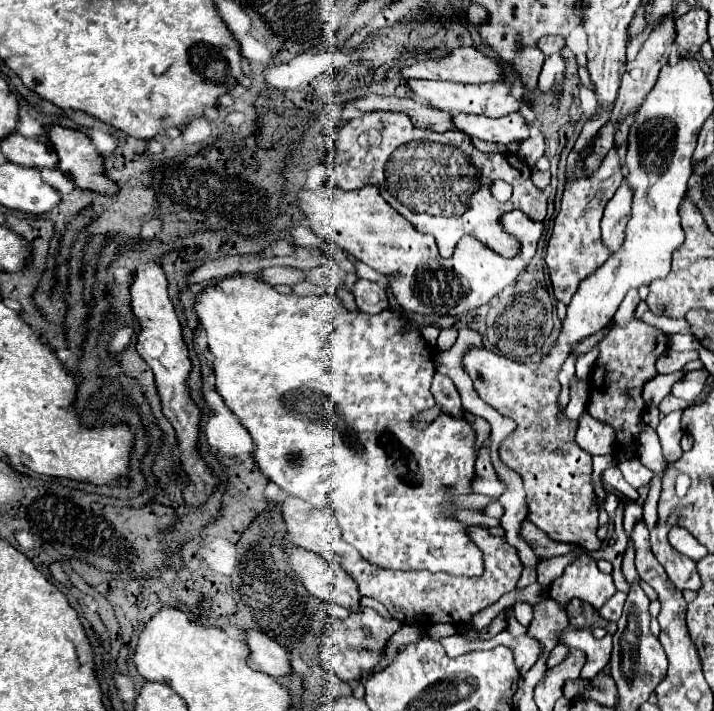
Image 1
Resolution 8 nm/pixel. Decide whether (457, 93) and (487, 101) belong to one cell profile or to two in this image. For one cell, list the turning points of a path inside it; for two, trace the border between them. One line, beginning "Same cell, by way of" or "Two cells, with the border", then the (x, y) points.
Same cell, by way of (480, 99)

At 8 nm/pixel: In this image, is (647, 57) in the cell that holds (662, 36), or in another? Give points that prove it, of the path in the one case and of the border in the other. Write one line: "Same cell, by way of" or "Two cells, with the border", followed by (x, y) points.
Same cell, by way of (653, 47)

